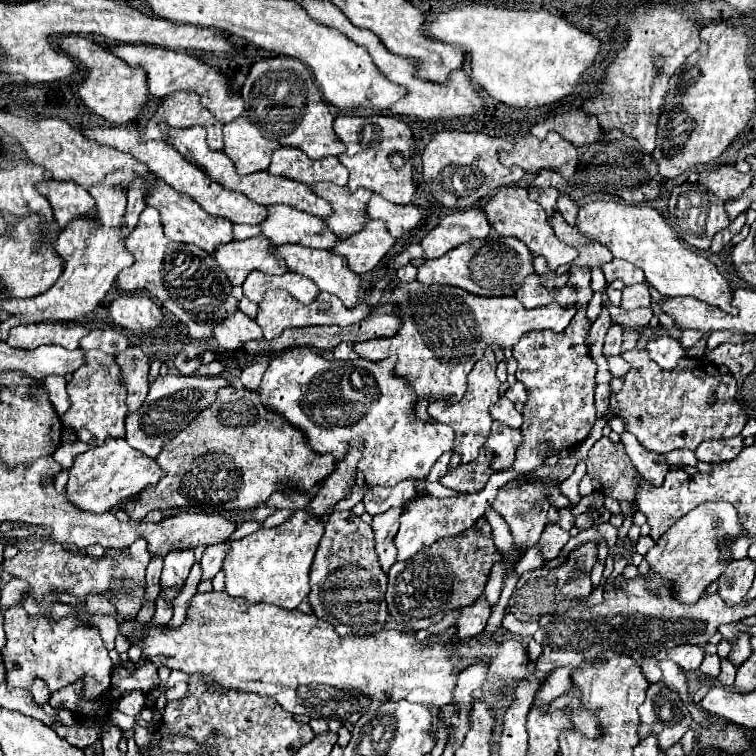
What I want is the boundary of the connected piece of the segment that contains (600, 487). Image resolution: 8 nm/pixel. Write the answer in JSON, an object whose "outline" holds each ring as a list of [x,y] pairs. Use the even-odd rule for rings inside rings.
{"outline":[[[609,438],[597,440],[587,454],[587,474],[593,480],[593,488],[603,496],[629,504],[635,502],[639,474],[621,442],[615,444]]]}

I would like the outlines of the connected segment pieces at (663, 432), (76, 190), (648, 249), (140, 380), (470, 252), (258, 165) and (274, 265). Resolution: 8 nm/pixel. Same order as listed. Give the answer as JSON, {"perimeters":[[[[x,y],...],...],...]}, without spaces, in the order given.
{"perimeters":[[[[627,350],[621,354],[633,368],[625,374],[623,390],[611,394],[609,408],[623,418],[625,430],[635,434],[641,446],[651,452],[671,452],[675,448],[695,450],[703,440],[735,436],[747,422],[745,410],[737,404],[737,386],[733,376],[719,374],[707,358],[685,358],[675,370],[665,372],[647,354],[647,350]]],[[[41,180],[35,184],[37,192],[45,196],[53,208],[53,218],[63,228],[73,216],[87,214],[91,208],[95,208],[95,200],[89,196],[89,192],[73,182],[63,180]]],[[[595,200],[595,202],[587,202],[587,204],[583,204],[579,208],[575,226],[583,234],[589,234],[593,240],[597,240],[603,246],[607,246],[615,258],[623,258],[623,260],[635,264],[637,268],[641,268],[645,272],[647,282],[653,284],[663,296],[695,296],[699,300],[705,300],[707,304],[723,308],[723,312],[727,312],[727,314],[729,312],[737,312],[731,306],[731,288],[729,288],[729,282],[719,274],[719,270],[715,268],[713,262],[709,262],[697,250],[685,248],[675,238],[671,226],[665,222],[665,218],[663,218],[663,214],[659,210],[649,208],[649,206],[631,206],[631,204],[617,202],[617,200]]],[[[129,346],[125,352],[115,356],[121,366],[125,386],[127,386],[127,406],[129,410],[139,408],[149,392],[149,356],[139,346]]],[[[499,238],[495,240],[473,240],[449,250],[441,258],[425,260],[419,266],[417,280],[421,284],[449,284],[459,286],[477,296],[511,296],[517,290],[517,284],[525,276],[533,274],[531,252],[517,238]]],[[[239,116],[223,124],[223,134],[225,134],[223,152],[233,160],[237,172],[241,174],[267,170],[271,162],[271,152],[279,148],[277,140],[263,138],[261,132],[245,116]]],[[[255,236],[243,242],[229,242],[215,248],[213,258],[221,266],[221,270],[227,274],[231,284],[243,284],[245,276],[251,270],[261,270],[269,274],[281,274],[287,272],[285,264],[281,260],[273,260],[269,256],[269,240],[263,236]]]]}

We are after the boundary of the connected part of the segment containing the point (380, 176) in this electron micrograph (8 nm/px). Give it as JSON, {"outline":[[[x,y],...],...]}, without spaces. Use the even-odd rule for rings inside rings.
{"outline":[[[337,116],[335,134],[343,140],[345,152],[339,162],[349,170],[349,188],[367,188],[381,194],[393,204],[409,204],[415,192],[411,178],[411,158],[413,158],[413,132],[397,116]]]}

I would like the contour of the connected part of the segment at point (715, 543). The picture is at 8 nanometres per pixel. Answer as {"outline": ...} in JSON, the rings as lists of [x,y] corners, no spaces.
{"outline":[[[705,502],[691,510],[687,516],[679,518],[645,554],[645,560],[651,564],[651,588],[657,590],[663,580],[673,584],[683,604],[693,604],[703,590],[721,576],[729,560],[721,560],[723,548],[729,546],[735,538],[745,536],[745,528],[737,518],[737,510],[729,502]]]}

